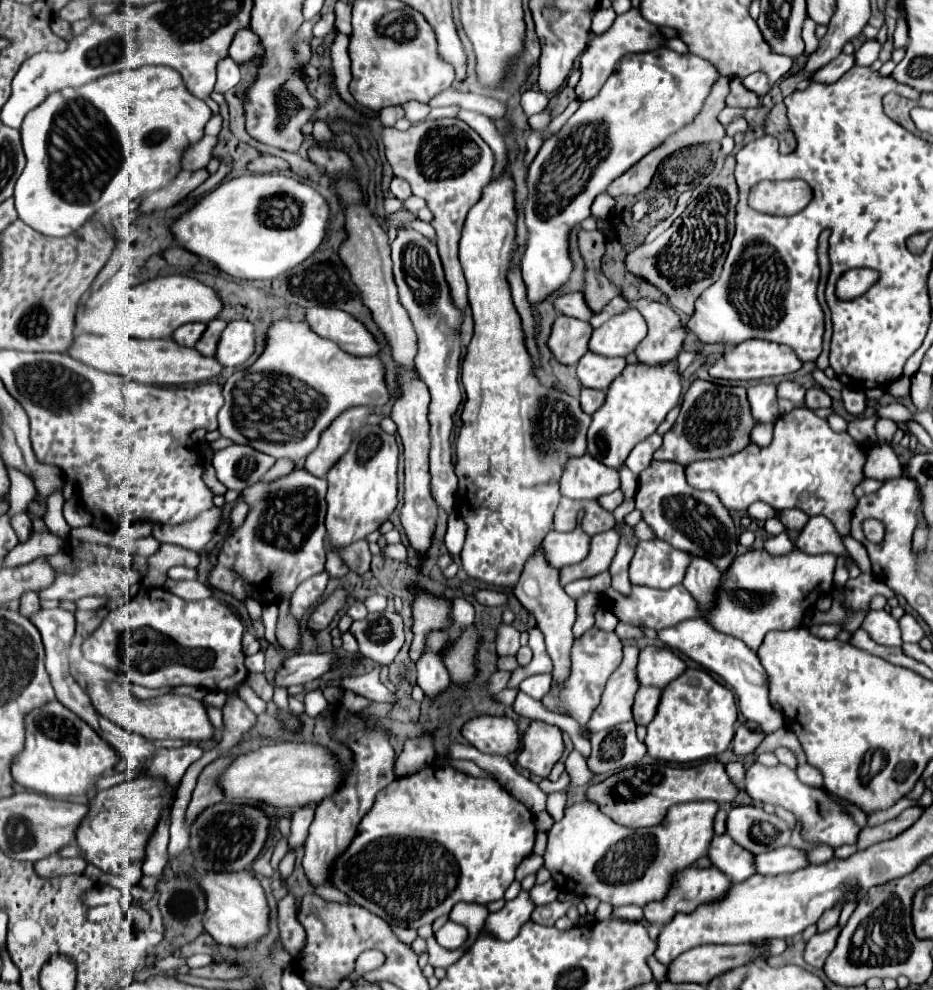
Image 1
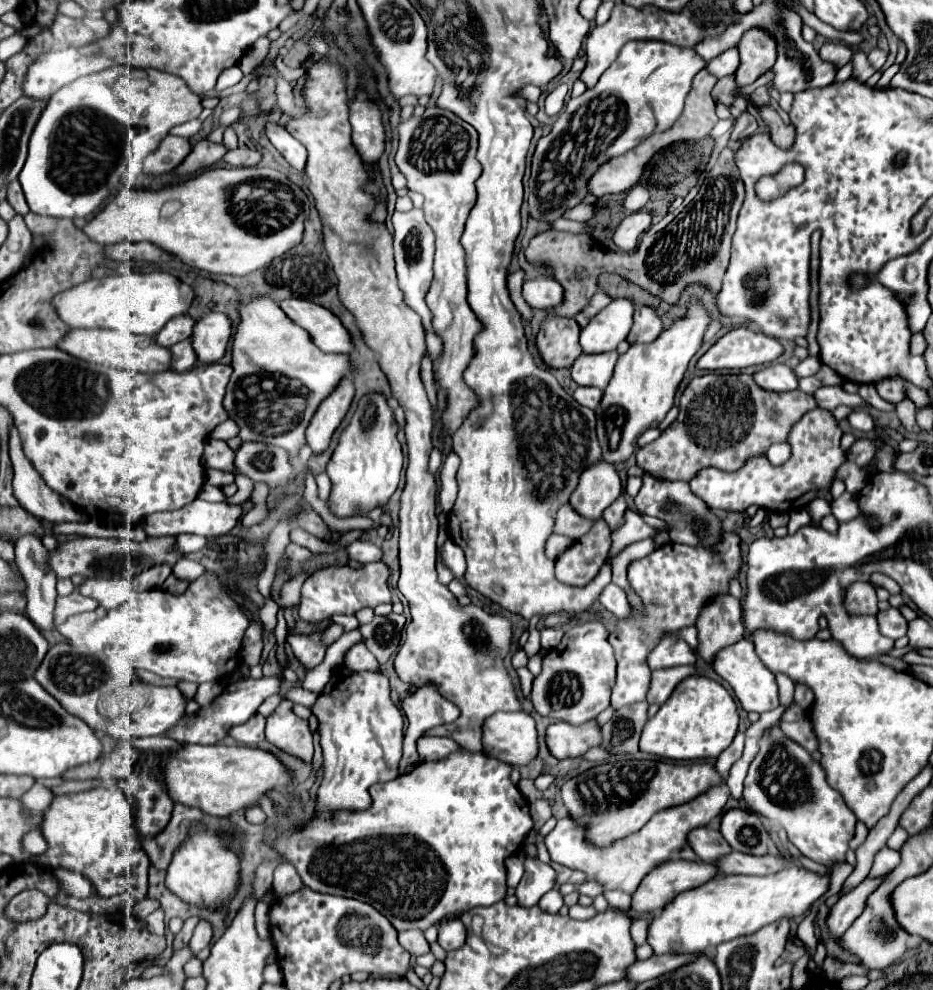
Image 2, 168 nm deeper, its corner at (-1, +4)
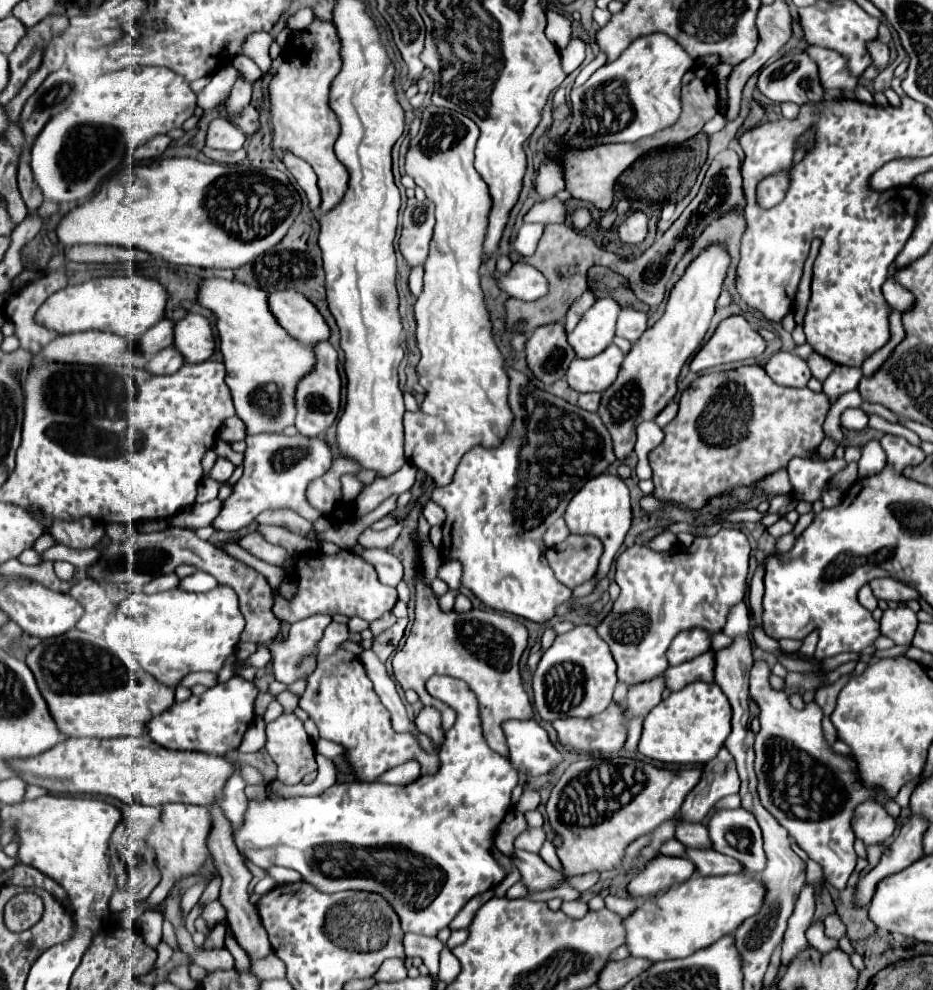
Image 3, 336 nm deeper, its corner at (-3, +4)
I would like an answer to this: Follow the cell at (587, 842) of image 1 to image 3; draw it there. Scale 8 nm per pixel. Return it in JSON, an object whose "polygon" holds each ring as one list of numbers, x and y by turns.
{"polygon":[[723,747,715,759,703,767,701,781,687,795,677,819,679,823,703,821,717,801,739,791,739,775,735,769,735,759]]}

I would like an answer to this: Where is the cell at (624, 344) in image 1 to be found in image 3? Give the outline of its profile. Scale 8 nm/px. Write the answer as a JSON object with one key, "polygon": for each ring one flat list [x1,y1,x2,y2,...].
{"polygon":[[597,299,595,305,583,315,575,331,569,333,569,343,577,357,593,357,605,351,615,337,615,323,621,307,615,299]]}

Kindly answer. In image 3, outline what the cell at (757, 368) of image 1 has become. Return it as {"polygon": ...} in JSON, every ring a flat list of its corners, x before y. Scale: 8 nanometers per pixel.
{"polygon":[[733,315,721,321,713,337,693,357,689,367,693,373,697,373,723,363,753,359,759,357,765,347,765,339,743,319,743,315]]}

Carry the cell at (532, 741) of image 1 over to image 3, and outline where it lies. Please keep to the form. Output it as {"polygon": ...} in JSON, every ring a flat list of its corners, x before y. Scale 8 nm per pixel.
{"polygon":[[611,703,603,713,589,719,557,719,553,721,559,743,575,753,613,753,625,743,627,729,623,725,623,707]]}

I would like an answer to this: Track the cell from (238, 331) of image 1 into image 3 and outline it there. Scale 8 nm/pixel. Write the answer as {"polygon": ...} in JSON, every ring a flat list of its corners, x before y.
{"polygon":[[187,315,175,325,175,343,187,363,203,363,213,357,215,331,207,317]]}

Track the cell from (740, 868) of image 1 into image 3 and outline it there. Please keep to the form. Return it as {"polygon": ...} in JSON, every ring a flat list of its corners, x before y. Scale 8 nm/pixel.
{"polygon":[[679,823,675,837,685,845,693,849,711,849,709,831,703,823]]}

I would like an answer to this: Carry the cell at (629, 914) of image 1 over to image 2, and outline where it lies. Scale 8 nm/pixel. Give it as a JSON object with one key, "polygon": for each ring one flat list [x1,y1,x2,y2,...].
{"polygon":[[607,891,607,893,603,893,603,897,607,899,609,907,613,907,613,909,629,911,629,907,631,907,631,897,623,891]]}

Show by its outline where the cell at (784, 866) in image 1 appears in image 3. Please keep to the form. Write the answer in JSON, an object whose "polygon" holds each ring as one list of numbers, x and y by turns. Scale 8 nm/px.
{"polygon":[[687,849,687,857,695,863,699,875,743,873,743,863,731,859,729,855,719,855,719,851,713,849]]}

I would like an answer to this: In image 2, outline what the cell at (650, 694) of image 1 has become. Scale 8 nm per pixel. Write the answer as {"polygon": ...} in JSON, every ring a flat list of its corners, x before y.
{"polygon":[[679,665,675,669,657,669,653,671,653,679,651,679,651,689,649,689,649,703,659,703,663,705,669,695,673,693,673,689,677,687,677,683,681,683,683,679,695,675,695,665]]}

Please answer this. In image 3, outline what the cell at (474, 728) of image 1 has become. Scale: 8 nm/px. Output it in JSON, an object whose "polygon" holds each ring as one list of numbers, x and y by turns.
{"polygon":[[535,719,503,721,503,733,507,737,509,761,519,773,545,775,563,759]]}

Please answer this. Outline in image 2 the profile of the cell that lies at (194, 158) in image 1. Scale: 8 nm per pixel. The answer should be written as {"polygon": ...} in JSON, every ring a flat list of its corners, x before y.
{"polygon":[[167,135,161,145,145,157,143,161,143,167,145,167,145,173,155,173,155,175,161,175,161,173,167,173,167,171,173,171,177,165,183,163,185,155,189,155,191,151,191,145,185,137,173,137,173,135]]}

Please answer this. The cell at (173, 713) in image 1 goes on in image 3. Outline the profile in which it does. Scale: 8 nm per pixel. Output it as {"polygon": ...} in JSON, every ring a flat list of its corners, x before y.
{"polygon":[[71,629,59,637,43,639,31,653,27,665,45,697,59,729,69,737,145,737,151,717,167,711,175,699,171,687,163,687,141,667,129,669,107,655,103,639]]}

